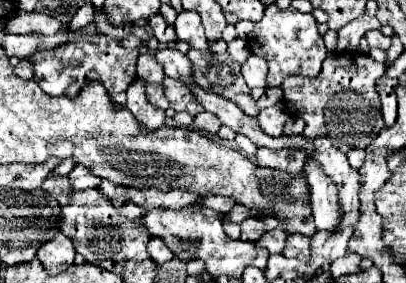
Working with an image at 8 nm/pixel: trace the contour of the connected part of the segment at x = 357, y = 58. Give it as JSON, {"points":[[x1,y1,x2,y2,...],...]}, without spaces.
{"points":[[330,53,324,61,324,67,318,77,286,77,282,83,284,91,284,105,288,113,304,119,306,129,304,135,310,139,328,137,338,141,338,149,348,153,350,149,366,149,372,143,372,137,384,129,382,113,380,113,380,95,376,91,376,79,386,73,386,65,374,61,370,55,364,53]]}

